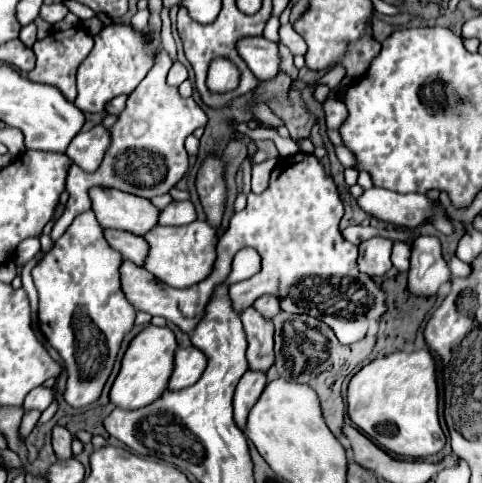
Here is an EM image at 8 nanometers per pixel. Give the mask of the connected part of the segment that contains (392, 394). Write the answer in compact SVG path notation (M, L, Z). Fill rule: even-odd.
M428 349L420 351L396 351L392 355L370 361L362 367L348 385L348 415L356 427L370 437L378 447L398 453L402 457L420 459L426 455L436 455L442 451L446 437L440 429L438 419L438 383L436 383L436 361Z

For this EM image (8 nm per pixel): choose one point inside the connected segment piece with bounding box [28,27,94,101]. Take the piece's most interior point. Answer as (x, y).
(58, 55)

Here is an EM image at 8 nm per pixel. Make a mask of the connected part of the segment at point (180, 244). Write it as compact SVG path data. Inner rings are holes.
M194 221L190 225L182 225L182 227L164 227L158 225L158 229L154 229L154 233L146 233L146 241L150 241L150 253L146 259L146 269L150 273L154 273L154 277L170 287L192 287L202 283L216 261L216 247L222 235L222 227L214 229L208 221Z

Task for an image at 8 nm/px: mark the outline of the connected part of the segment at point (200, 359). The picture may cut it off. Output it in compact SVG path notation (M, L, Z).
M198 347L178 349L174 357L174 373L170 377L168 389L178 391L194 385L202 377L204 369L206 369L206 355Z

